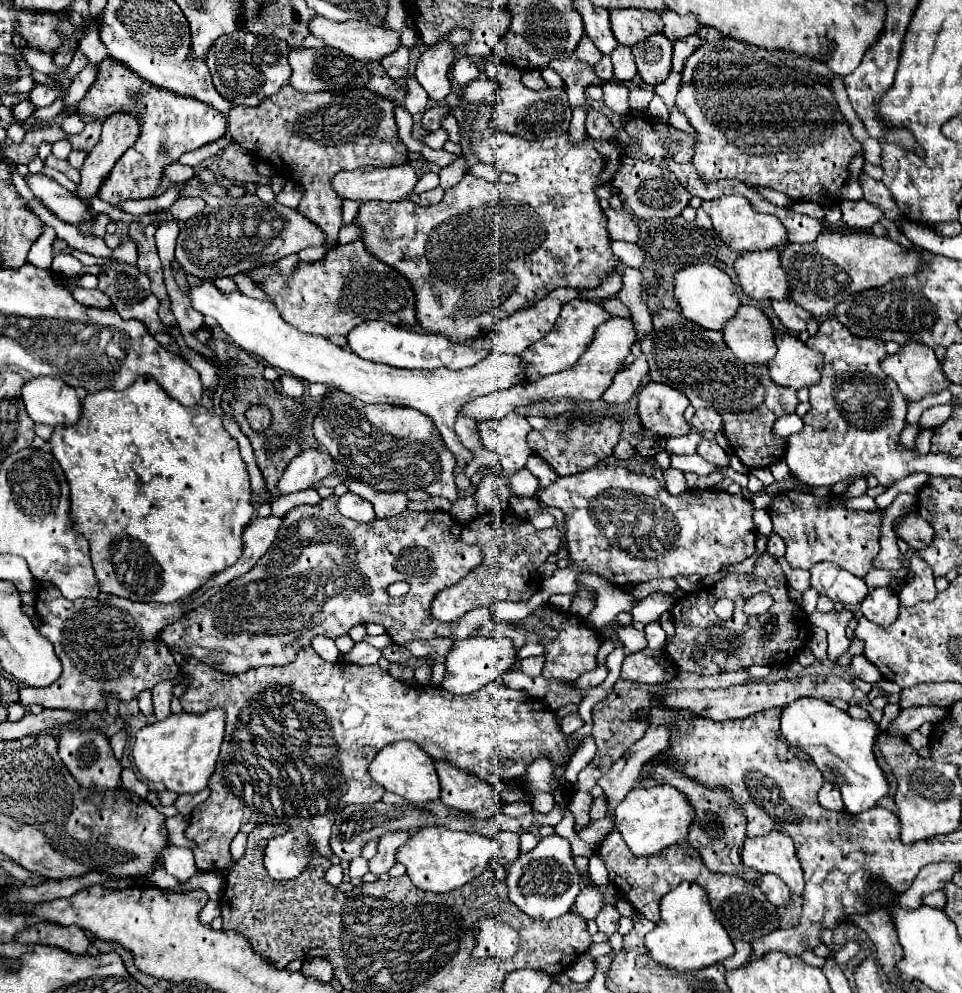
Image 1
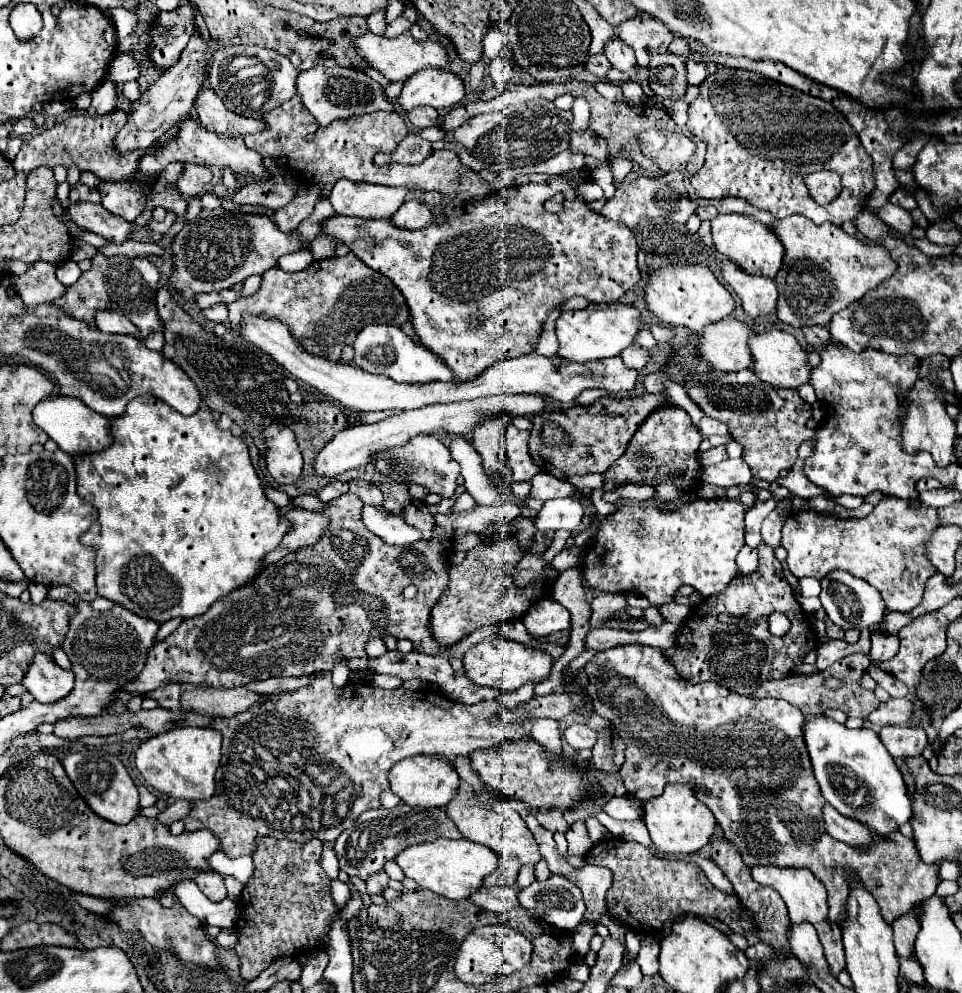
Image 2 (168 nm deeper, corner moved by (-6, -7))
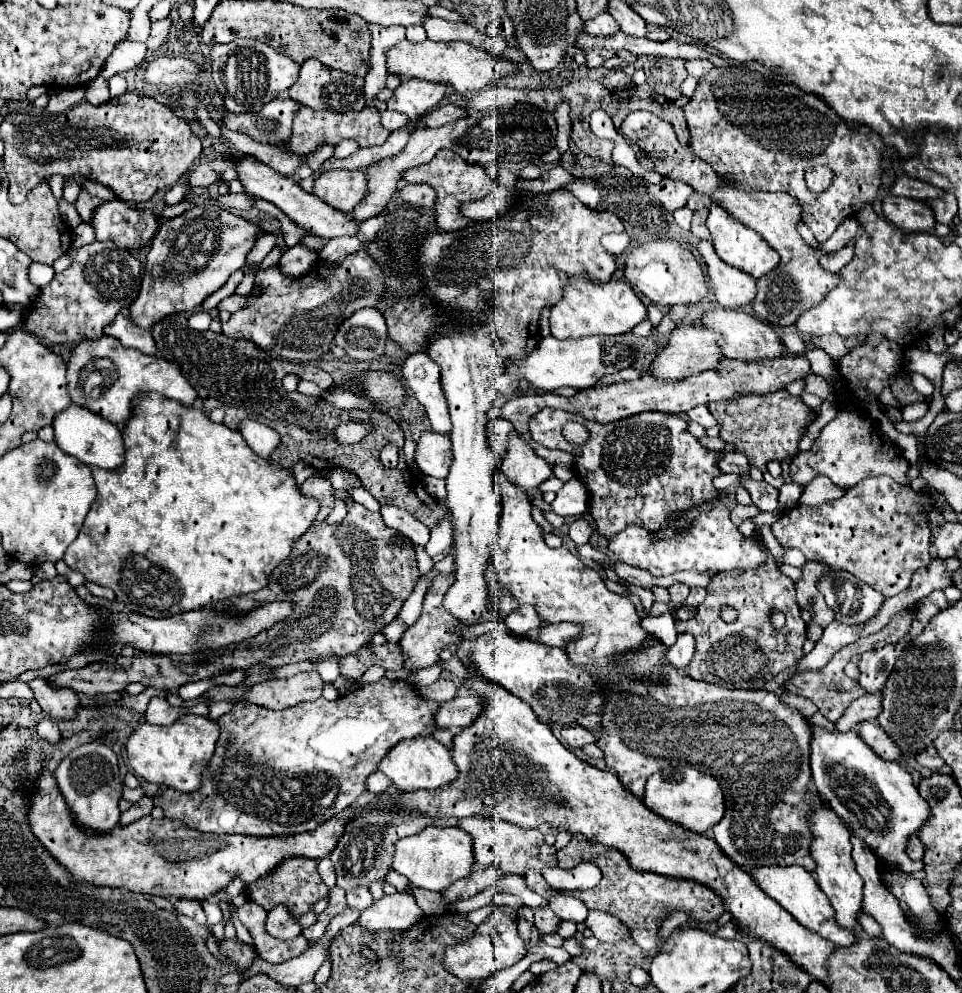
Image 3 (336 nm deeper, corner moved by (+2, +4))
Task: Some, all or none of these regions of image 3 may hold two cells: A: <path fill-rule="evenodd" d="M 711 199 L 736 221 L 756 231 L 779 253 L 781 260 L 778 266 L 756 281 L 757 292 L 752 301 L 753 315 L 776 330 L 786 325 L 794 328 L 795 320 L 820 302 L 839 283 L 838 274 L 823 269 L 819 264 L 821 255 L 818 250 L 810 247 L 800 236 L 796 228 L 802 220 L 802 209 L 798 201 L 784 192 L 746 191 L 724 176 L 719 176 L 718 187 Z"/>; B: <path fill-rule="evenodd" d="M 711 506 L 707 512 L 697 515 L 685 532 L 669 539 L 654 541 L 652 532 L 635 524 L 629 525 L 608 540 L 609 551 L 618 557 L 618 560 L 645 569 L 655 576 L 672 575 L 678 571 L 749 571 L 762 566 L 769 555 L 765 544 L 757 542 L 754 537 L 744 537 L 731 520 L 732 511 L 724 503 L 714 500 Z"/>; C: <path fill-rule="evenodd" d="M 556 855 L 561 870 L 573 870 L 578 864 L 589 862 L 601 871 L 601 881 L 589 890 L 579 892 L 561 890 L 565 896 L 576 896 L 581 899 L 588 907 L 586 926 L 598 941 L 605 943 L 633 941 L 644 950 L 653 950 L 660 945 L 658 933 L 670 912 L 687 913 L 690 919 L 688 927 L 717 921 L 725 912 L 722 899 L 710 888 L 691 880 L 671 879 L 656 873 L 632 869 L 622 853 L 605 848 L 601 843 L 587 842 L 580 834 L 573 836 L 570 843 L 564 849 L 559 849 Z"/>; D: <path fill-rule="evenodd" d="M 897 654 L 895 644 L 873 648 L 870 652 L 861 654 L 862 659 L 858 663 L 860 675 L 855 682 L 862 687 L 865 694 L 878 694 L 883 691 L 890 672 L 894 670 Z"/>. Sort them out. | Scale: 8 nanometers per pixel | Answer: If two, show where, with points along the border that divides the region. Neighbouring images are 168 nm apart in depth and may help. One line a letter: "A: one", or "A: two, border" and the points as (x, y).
A: one
B: one
C: two, border (589, 910), (595, 909), (613, 914), (630, 931), (630, 938), (632, 940)
D: one

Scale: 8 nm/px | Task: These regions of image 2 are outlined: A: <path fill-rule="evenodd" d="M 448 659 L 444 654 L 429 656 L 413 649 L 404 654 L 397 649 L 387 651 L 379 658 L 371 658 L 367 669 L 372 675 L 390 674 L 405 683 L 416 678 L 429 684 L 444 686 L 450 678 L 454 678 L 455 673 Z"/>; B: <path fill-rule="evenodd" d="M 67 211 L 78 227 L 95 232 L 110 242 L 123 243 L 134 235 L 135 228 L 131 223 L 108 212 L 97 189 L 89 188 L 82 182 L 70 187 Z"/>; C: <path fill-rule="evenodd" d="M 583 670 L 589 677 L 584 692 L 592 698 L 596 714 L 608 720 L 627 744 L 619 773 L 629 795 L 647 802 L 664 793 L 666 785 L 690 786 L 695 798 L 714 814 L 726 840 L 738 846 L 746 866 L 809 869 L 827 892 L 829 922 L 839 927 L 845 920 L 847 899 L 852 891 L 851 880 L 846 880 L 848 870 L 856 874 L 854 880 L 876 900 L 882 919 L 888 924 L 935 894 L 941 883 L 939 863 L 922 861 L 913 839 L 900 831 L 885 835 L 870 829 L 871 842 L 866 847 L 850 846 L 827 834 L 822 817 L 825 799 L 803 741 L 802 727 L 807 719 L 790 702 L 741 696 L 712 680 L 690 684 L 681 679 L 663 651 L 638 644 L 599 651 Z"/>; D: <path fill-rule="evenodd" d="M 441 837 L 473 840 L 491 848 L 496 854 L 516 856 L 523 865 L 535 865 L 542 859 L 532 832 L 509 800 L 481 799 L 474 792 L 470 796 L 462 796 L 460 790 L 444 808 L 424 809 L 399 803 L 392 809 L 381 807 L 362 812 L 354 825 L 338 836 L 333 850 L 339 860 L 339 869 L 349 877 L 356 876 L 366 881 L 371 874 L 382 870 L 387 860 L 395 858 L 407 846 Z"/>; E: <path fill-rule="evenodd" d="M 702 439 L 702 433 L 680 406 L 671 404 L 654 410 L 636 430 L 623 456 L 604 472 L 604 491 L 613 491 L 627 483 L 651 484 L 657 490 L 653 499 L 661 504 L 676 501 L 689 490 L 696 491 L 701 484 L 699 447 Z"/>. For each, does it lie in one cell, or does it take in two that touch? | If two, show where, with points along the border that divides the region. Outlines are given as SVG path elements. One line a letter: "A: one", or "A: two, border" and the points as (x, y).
A: one
B: two, border (69, 199), (85, 200), (100, 203)
C: one
D: two, border (444, 808), (445, 813), (455, 823), (464, 837)
E: one

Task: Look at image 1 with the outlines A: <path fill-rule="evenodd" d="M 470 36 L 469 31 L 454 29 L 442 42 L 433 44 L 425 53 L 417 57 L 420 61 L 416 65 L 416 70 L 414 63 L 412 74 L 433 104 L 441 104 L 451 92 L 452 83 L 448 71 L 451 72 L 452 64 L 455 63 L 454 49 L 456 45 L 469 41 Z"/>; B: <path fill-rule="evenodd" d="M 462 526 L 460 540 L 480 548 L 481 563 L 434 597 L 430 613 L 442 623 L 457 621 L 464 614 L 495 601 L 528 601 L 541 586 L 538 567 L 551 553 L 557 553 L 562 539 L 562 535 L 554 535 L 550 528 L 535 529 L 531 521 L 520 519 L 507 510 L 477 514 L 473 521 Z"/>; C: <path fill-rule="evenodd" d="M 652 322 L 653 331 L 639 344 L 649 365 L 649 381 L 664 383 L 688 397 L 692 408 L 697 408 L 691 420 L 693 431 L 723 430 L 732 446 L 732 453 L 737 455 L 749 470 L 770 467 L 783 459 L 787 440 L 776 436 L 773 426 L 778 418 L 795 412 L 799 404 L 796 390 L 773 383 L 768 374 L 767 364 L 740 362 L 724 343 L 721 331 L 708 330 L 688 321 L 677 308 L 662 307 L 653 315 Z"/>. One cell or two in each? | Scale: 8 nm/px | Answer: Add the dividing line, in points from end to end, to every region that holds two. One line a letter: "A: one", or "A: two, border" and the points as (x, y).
A: one
B: one
C: two, border (697, 408), (713, 408), (722, 420), (723, 429)

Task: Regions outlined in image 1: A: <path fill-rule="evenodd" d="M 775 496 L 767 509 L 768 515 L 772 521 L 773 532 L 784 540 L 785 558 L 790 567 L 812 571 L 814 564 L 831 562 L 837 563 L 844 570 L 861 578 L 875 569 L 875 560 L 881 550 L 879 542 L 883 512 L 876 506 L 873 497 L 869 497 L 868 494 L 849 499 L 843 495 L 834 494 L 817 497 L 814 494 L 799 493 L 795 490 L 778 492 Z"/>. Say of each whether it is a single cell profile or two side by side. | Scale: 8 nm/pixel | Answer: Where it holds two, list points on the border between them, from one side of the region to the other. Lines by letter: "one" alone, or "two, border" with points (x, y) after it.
A: two, border (845, 498), (843, 503), (851, 510), (868, 510), (870, 512), (878, 510)

